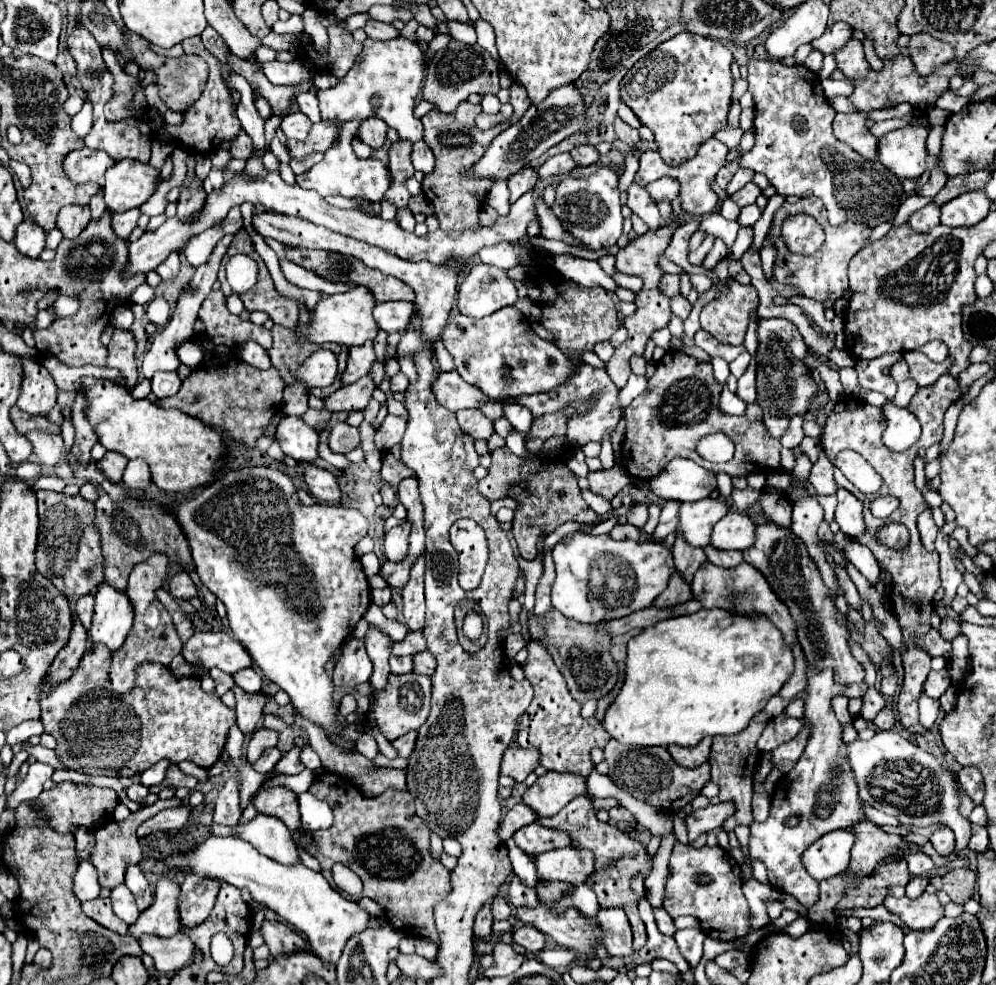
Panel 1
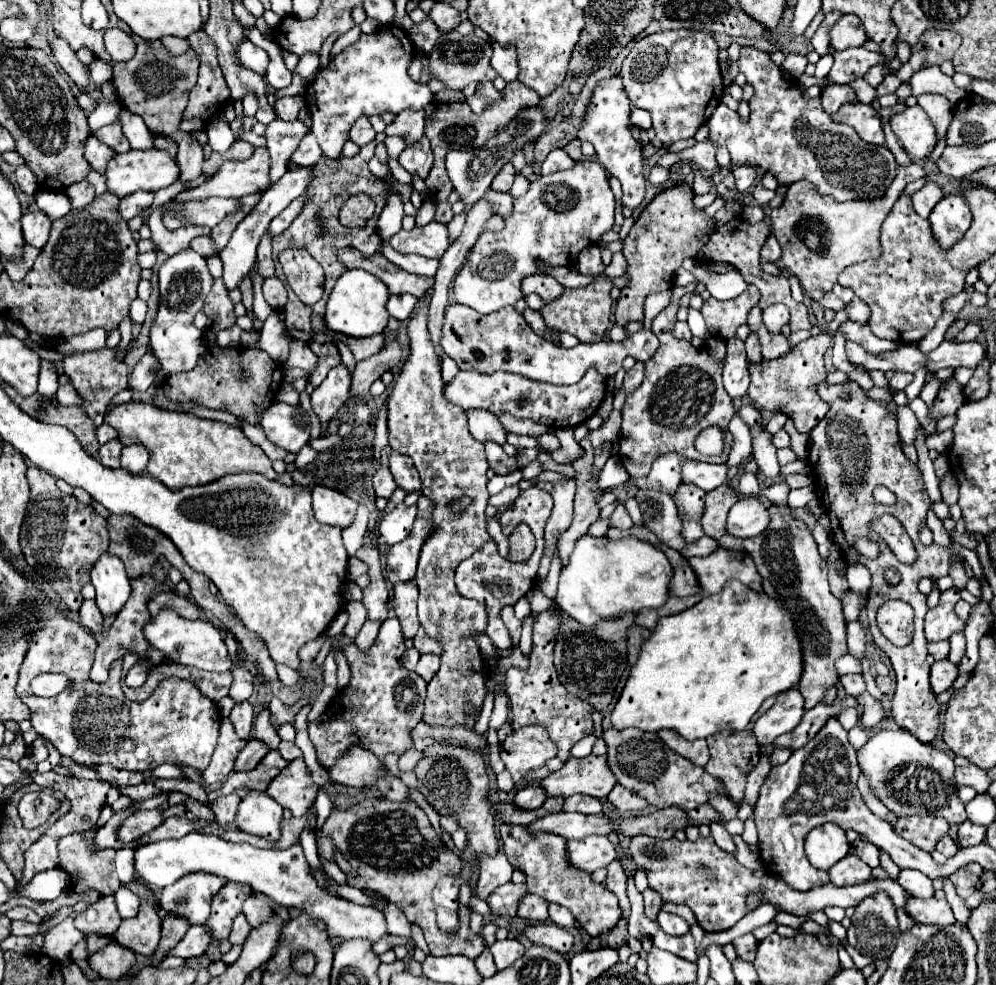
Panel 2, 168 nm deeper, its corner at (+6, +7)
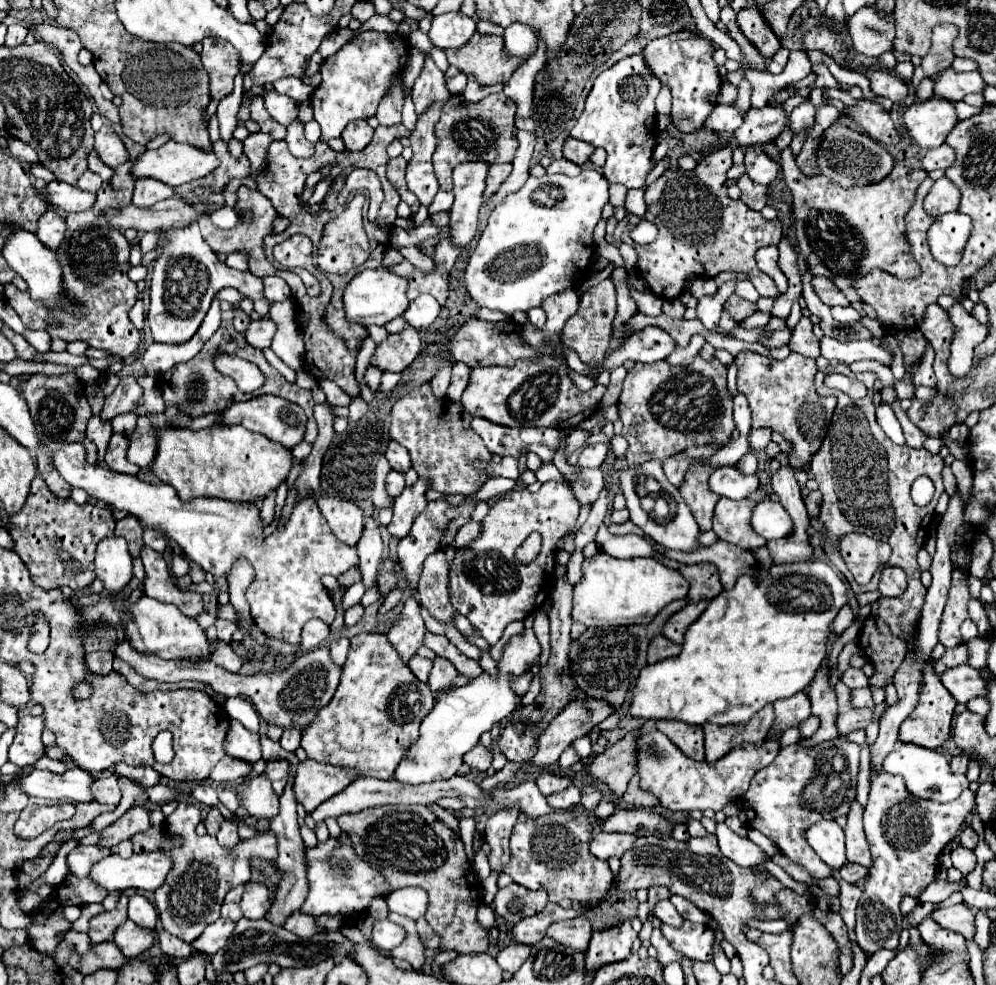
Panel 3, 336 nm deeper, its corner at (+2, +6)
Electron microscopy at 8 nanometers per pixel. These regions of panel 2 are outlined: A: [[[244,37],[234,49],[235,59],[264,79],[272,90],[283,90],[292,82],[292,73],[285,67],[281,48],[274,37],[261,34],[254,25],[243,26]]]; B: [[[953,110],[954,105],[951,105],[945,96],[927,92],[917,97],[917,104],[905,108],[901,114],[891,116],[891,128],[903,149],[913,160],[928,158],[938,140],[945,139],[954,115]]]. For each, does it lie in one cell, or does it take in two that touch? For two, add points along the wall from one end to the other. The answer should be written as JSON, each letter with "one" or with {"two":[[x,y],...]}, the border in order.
{"A":{"two":[[244,37],[250,39],[266,53],[267,66],[264,75]]},"B":{"two":[[917,103],[931,120],[936,136],[939,139]]}}

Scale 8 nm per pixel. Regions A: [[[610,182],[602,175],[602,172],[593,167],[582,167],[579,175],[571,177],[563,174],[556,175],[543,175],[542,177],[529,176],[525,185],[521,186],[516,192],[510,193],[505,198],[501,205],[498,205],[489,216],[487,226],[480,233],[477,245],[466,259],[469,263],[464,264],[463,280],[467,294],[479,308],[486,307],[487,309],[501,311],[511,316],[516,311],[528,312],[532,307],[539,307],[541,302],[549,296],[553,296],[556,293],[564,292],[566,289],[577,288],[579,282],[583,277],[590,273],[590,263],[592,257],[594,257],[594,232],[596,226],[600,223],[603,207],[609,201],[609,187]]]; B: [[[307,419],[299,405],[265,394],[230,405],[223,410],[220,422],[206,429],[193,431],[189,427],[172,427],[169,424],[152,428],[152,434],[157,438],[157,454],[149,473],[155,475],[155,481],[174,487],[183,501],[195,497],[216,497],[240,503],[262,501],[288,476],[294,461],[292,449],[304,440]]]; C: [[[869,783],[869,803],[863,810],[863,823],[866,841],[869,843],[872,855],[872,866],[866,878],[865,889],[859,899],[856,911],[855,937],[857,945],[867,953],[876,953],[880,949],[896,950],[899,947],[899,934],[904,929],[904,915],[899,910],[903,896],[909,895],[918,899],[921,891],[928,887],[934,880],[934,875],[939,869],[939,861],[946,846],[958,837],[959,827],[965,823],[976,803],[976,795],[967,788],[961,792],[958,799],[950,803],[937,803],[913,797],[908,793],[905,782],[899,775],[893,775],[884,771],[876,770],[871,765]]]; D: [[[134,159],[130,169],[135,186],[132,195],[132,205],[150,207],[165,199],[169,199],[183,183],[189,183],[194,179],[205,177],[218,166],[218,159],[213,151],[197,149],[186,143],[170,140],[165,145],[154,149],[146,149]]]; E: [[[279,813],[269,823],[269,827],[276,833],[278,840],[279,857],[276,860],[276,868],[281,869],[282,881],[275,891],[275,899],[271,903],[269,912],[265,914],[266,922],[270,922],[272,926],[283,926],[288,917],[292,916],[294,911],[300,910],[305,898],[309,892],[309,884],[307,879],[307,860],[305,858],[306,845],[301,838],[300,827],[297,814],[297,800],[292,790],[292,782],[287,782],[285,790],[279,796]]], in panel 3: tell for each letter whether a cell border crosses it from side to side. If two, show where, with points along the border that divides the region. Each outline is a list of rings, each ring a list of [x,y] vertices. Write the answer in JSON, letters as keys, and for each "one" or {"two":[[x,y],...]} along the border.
{"A":"one","B":{"two":[[219,423],[241,424],[291,451]]},"C":"one","D":{"two":[[136,180],[141,177],[152,177],[168,184],[174,189]]},"E":"one"}

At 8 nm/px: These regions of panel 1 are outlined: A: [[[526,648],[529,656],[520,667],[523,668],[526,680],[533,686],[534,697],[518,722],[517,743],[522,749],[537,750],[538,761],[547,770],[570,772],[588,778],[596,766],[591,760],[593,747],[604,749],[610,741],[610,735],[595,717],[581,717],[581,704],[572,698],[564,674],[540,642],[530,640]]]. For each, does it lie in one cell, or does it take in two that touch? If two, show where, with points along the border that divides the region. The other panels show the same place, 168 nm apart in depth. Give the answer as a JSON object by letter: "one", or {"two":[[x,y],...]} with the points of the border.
{"A":"one"}

